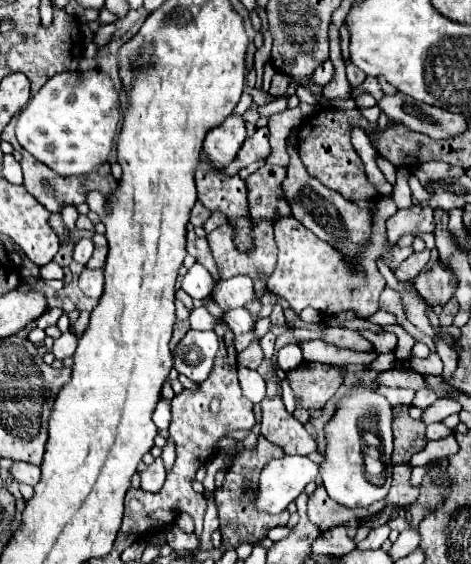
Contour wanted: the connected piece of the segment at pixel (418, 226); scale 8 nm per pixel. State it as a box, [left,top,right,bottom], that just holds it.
[386,204,434,246]

